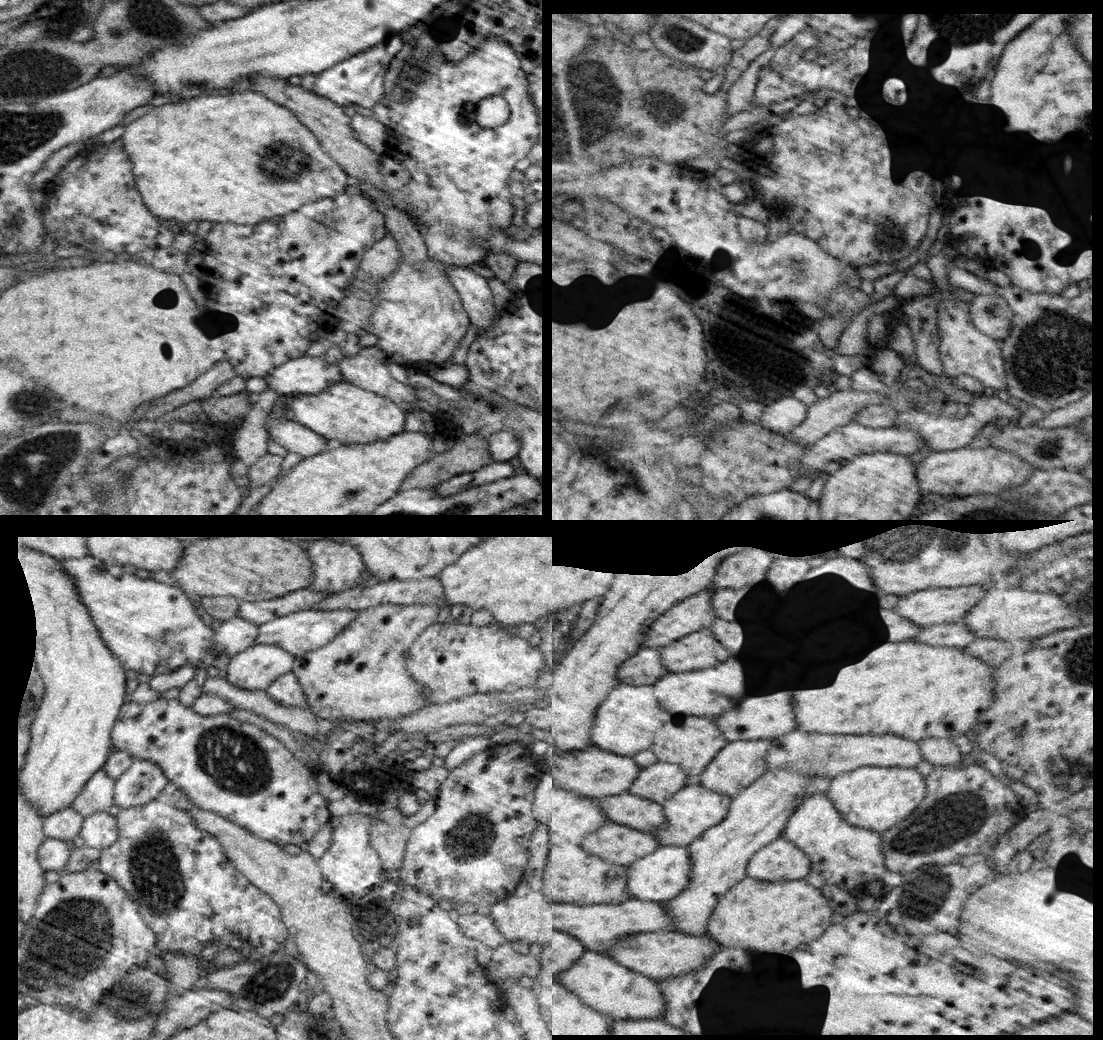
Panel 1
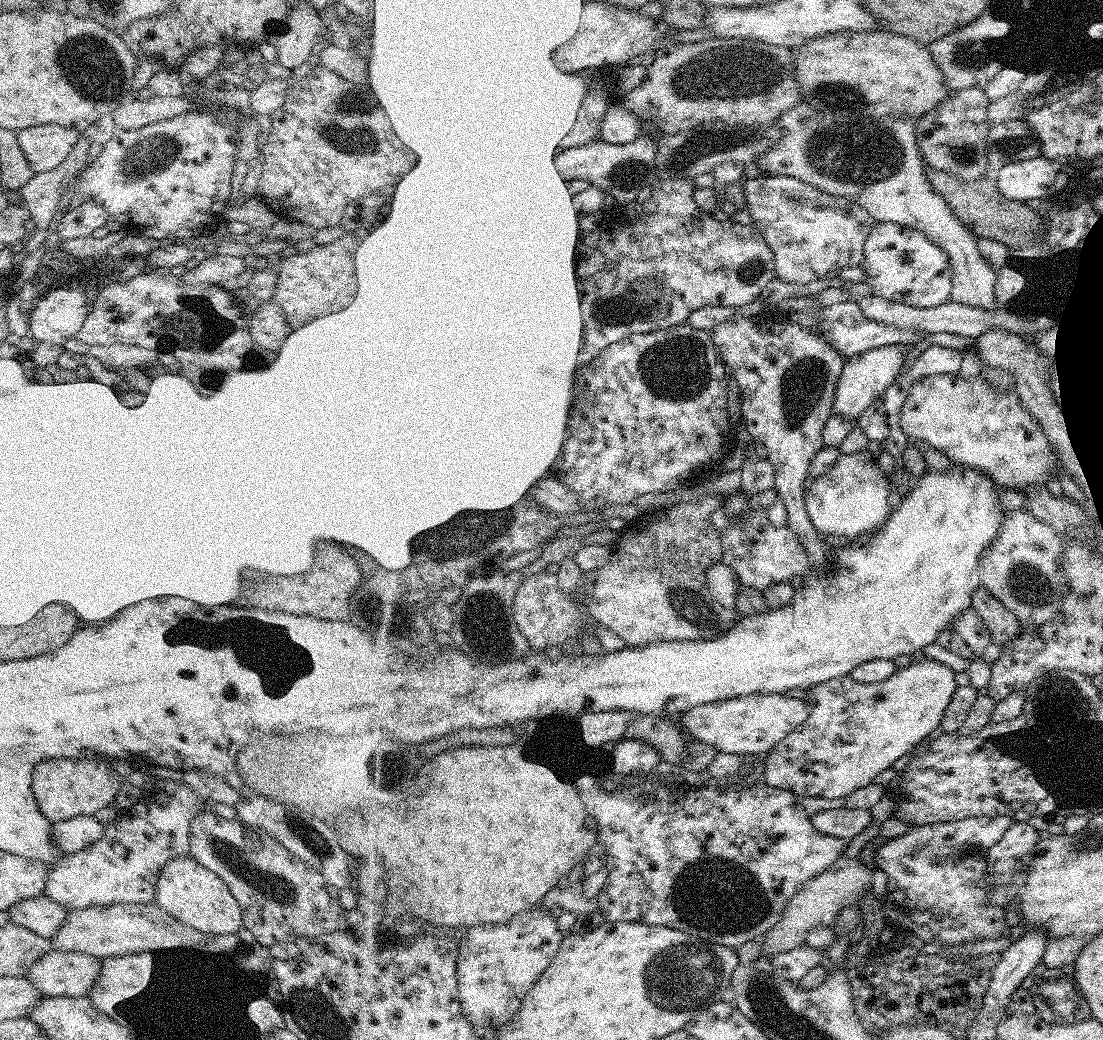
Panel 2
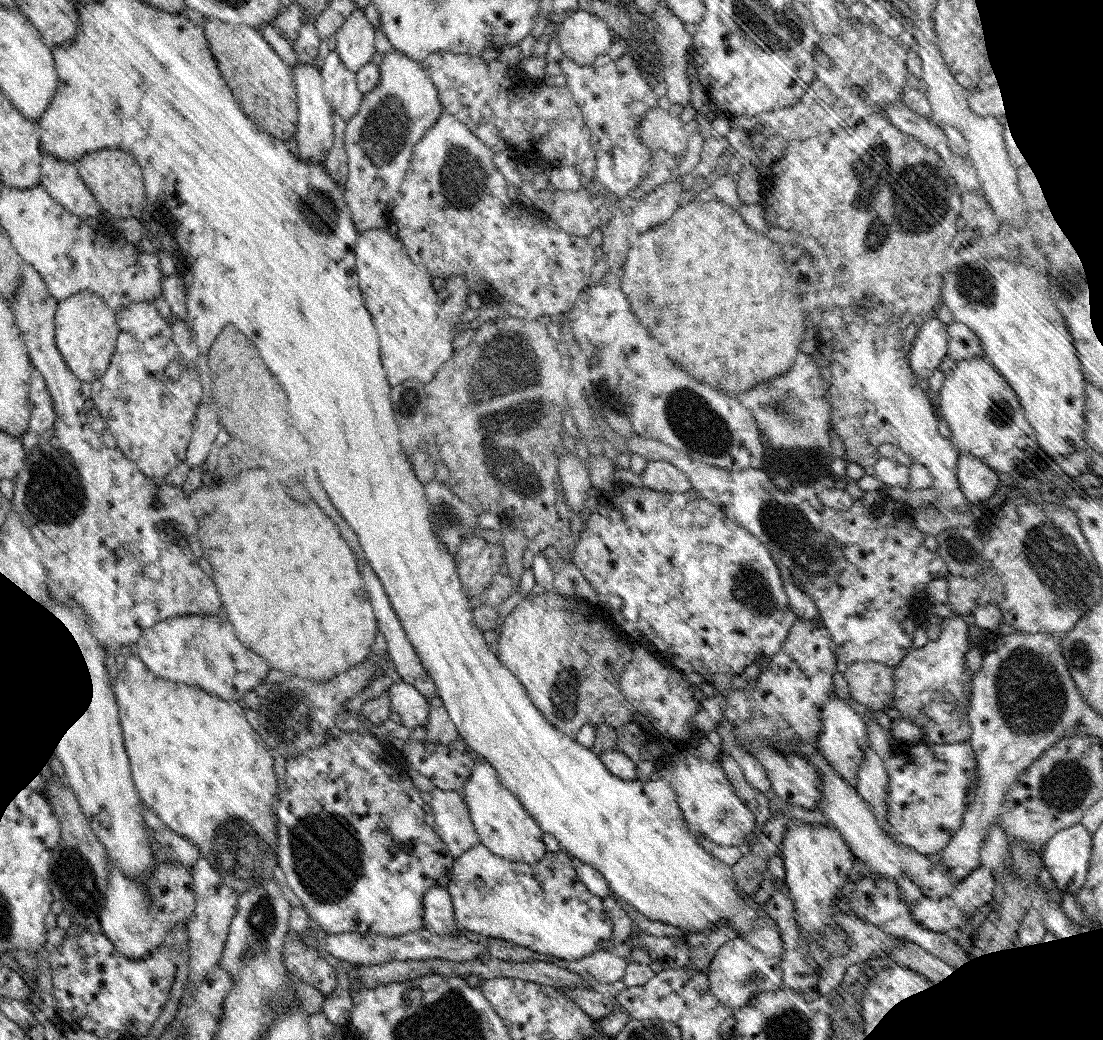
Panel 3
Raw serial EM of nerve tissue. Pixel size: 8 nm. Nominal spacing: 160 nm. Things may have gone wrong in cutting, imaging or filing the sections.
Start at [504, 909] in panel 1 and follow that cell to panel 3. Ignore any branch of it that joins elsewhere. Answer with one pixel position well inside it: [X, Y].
[659, 128]

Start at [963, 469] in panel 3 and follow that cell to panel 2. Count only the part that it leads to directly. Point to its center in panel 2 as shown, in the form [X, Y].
[621, 127]

